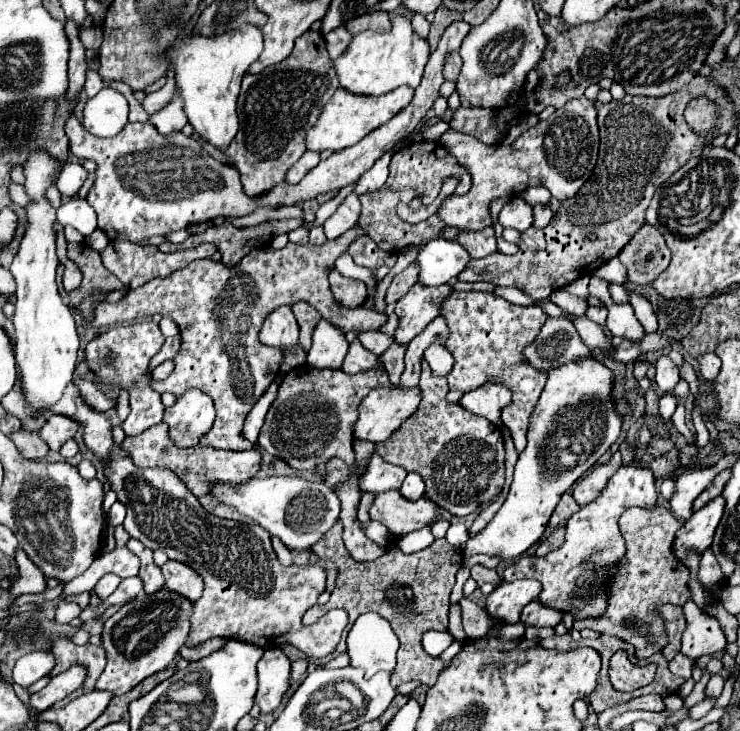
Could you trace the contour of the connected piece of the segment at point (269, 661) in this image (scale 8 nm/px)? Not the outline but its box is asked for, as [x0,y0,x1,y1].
[256,649,290,713]

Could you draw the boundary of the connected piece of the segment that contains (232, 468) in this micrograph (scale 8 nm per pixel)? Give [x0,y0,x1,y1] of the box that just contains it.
[122,423,262,497]

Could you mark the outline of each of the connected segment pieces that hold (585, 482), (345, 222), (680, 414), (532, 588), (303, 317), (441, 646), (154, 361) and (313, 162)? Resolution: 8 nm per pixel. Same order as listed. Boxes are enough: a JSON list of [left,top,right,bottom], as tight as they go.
[[572,451,622,507],[324,192,360,239],[672,402,694,444],[486,579,540,623],[292,301,320,351],[422,631,453,657],[148,335,180,373],[286,151,320,185]]

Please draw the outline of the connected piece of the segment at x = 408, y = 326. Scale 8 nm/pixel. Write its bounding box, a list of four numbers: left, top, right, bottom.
[392,285,450,345]

